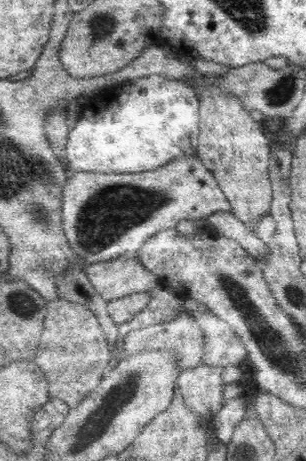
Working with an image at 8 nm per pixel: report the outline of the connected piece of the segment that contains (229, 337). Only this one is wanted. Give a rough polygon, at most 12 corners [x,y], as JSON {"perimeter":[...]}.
{"perimeter":[[209,309],[193,318],[206,338],[201,364],[243,366],[245,344]]}

